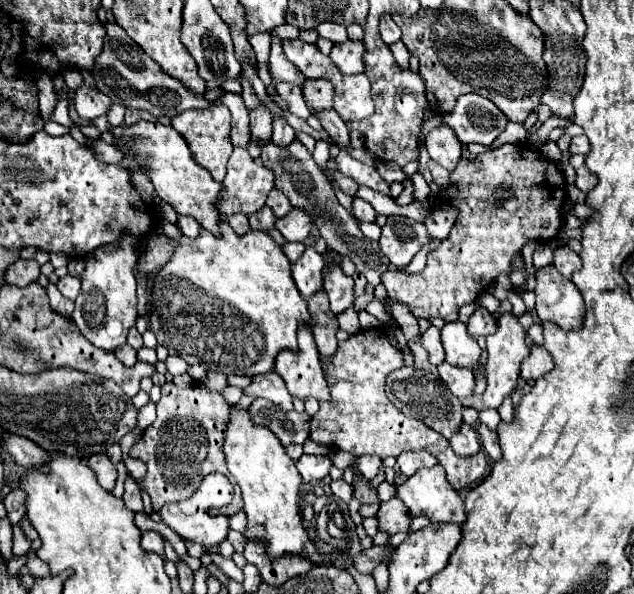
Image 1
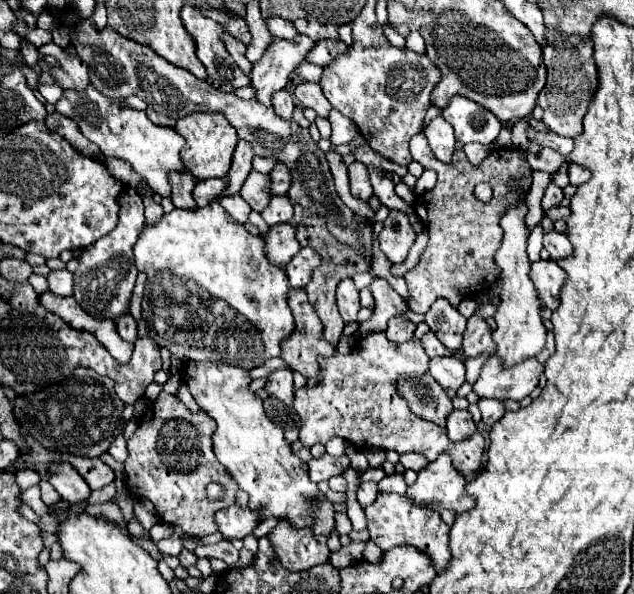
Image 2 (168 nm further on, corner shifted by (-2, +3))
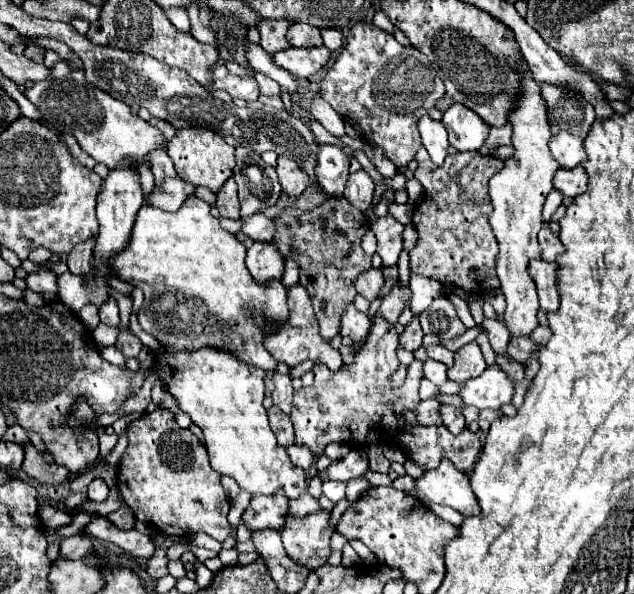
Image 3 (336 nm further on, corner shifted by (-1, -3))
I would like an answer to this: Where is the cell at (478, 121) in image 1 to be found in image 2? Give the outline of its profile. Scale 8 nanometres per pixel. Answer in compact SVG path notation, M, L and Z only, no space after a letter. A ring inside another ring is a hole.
M455 96L443 108L443 118L453 126L455 138L463 144L493 144L501 132L501 122L483 106L469 98Z

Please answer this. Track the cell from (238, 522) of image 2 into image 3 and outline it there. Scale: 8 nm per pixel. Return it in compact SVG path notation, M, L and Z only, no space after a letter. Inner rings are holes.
M278 492L278 496L254 496L242 514L242 522L246 522L250 532L256 530L278 530L286 522L288 500Z

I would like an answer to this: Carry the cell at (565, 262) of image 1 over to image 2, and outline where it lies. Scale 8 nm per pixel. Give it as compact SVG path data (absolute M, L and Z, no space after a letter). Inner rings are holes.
M557 230L545 232L545 236L543 236L543 248L549 252L549 256L553 260L559 260L559 258L565 258L565 256L573 254L573 246L567 240L567 236L559 234Z

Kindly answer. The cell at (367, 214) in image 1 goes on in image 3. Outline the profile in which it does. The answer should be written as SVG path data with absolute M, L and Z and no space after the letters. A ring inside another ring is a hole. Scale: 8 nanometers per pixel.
M322 144L318 152L316 174L318 182L330 198L342 198L342 192L348 182L350 160L342 148L332 144Z

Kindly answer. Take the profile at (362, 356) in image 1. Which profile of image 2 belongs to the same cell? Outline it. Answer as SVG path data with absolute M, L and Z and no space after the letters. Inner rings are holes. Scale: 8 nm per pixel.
M385 332L361 338L349 354L337 352L331 358L319 358L319 386L295 390L293 408L303 424L299 430L299 442L311 448L313 444L327 444L333 436L341 436L361 450L383 448L397 450L399 454L417 452L429 462L446 453L453 458L455 468L467 480L473 480L481 472L481 458L485 452L481 432L475 432L471 440L452 442L447 438L445 428L413 414L407 400L397 392L399 378L419 378L427 372L427 364L429 356L417 338L405 344L395 344L387 340Z

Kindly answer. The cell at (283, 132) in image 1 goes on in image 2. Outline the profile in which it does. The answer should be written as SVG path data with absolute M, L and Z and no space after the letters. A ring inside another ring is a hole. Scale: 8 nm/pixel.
M279 90L279 92L275 92L275 98L273 98L273 108L275 108L275 112L281 116L281 118L285 118L285 120L291 120L291 114L293 114L293 108L295 108L295 104L293 104L293 96L289 94L289 90Z

